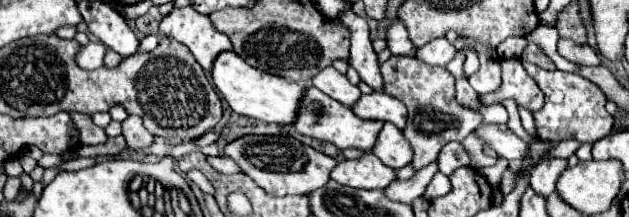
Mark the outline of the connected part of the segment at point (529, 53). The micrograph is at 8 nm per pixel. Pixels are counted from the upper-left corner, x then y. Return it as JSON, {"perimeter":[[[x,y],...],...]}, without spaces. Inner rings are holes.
{"perimeter":[[[528,42],[528,46],[524,48],[522,58],[536,64],[536,66],[542,66],[544,70],[553,70],[553,62],[548,60],[548,56],[544,56],[542,48],[536,48],[536,44],[532,44],[532,42]]]}

